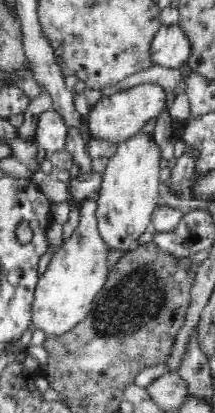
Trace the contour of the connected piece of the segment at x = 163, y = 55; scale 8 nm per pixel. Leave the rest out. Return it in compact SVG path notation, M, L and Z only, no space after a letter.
M161 24L152 46L152 55L157 64L166 68L181 68L189 63L193 51L191 36L181 24Z

